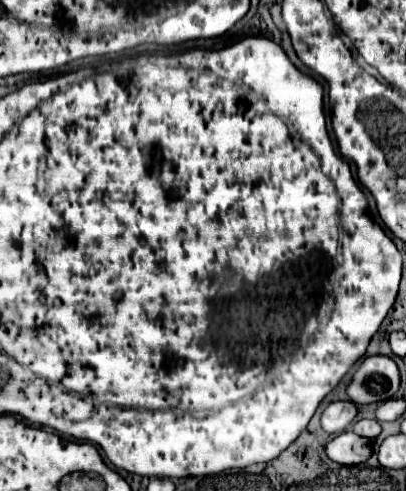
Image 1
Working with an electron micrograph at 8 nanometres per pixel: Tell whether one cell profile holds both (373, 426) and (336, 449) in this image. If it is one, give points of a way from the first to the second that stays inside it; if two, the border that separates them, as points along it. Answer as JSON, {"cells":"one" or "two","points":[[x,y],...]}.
{"cells":"two","points":[[349,429],[353,430],[355,433],[357,433],[357,435],[372,439],[373,441]]}

